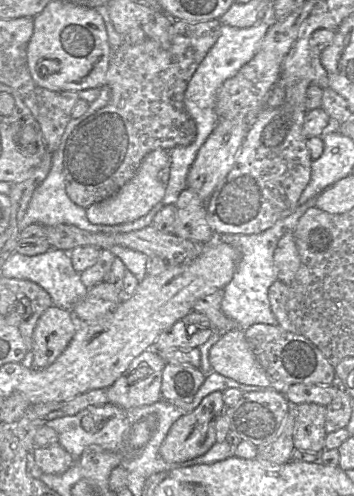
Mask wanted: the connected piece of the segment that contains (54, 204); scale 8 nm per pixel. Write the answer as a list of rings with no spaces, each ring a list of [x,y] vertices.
[[[107,85],[99,88],[99,96],[98,98],[89,104],[87,111],[79,118],[72,118],[68,122],[58,148],[56,151],[52,153],[52,162],[50,170],[45,177],[45,179],[41,182],[41,184],[34,190],[27,210],[25,212],[24,218],[20,223],[20,230],[23,230],[30,224],[42,224],[45,226],[57,226],[60,224],[67,224],[67,225],[74,225],[80,229],[97,233],[97,232],[104,232],[104,233],[128,233],[135,230],[141,230],[145,227],[148,227],[152,224],[154,219],[154,215],[157,214],[159,210],[161,210],[165,205],[161,204],[161,201],[157,203],[146,215],[142,216],[141,218],[123,224],[117,225],[99,225],[99,224],[92,224],[87,218],[86,210],[78,205],[76,205],[67,195],[66,187],[64,184],[64,170],[63,170],[63,160],[64,160],[64,145],[69,136],[69,134],[74,130],[74,128],[83,122],[85,119],[90,117],[100,108],[106,106],[110,100],[110,90]]]

